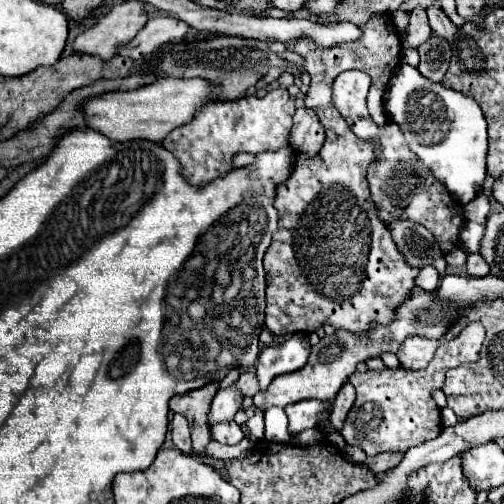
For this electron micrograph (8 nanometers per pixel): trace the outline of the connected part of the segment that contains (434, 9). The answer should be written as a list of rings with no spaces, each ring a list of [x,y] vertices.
[[[438,4],[430,6],[427,15],[431,29],[435,34],[446,38],[448,41],[454,40],[457,28]]]

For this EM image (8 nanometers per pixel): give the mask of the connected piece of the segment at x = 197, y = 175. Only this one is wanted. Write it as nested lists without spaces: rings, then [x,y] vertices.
[[[278,88],[268,92],[264,98],[244,96],[232,102],[208,102],[196,116],[170,132],[162,144],[168,152],[176,156],[182,168],[182,176],[192,186],[210,184],[210,178],[226,176],[232,170],[232,158],[238,152],[264,152],[274,148],[288,146],[288,136],[292,128],[292,116],[296,112],[296,104],[290,98],[286,88]]]

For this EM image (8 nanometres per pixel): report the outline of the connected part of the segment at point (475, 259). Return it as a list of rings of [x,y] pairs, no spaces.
[[[468,254],[466,268],[468,268],[470,276],[486,276],[488,274],[488,264],[484,262],[484,258],[480,254]]]

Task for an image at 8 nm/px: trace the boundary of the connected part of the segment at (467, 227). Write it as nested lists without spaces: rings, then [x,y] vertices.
[[[466,222],[460,232],[460,240],[462,246],[468,250],[469,253],[479,253],[480,238],[485,232],[485,226],[476,222]]]

